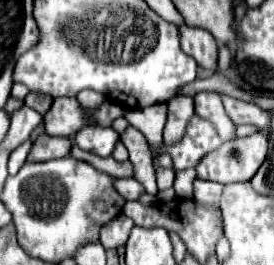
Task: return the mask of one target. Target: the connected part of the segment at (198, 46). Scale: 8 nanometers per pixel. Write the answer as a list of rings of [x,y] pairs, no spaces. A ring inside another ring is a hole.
[[[179,24],[181,48],[205,70],[217,70],[217,42],[205,28]]]

